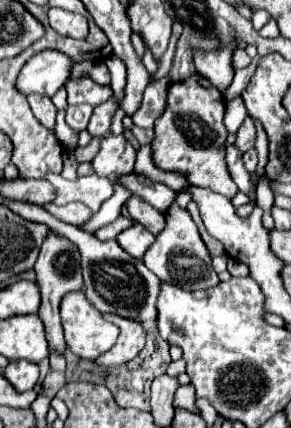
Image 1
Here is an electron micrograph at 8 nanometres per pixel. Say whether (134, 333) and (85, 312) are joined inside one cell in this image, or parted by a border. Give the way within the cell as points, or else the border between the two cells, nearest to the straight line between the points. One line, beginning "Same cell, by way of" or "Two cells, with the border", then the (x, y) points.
Two cells, with the border (95, 361), (114, 346), (119, 336), (119, 328), (115, 324), (108, 322), (103, 317), (103, 313)

